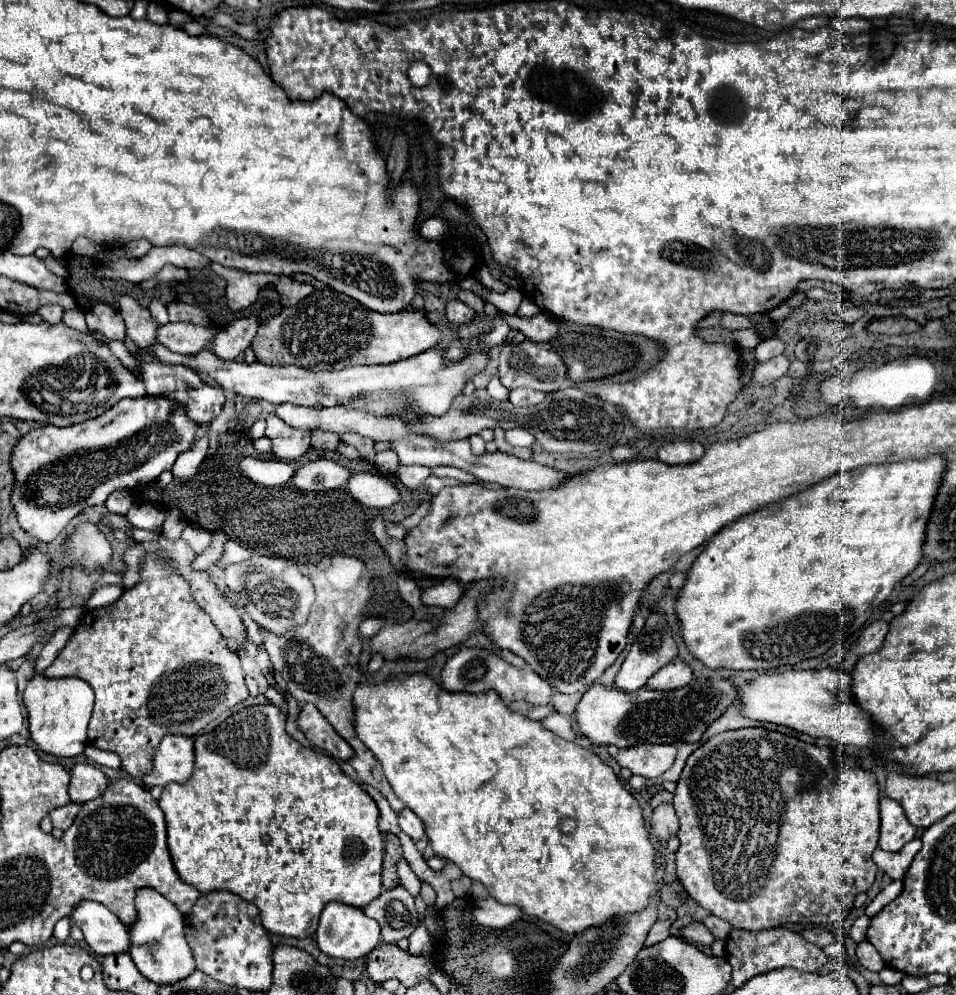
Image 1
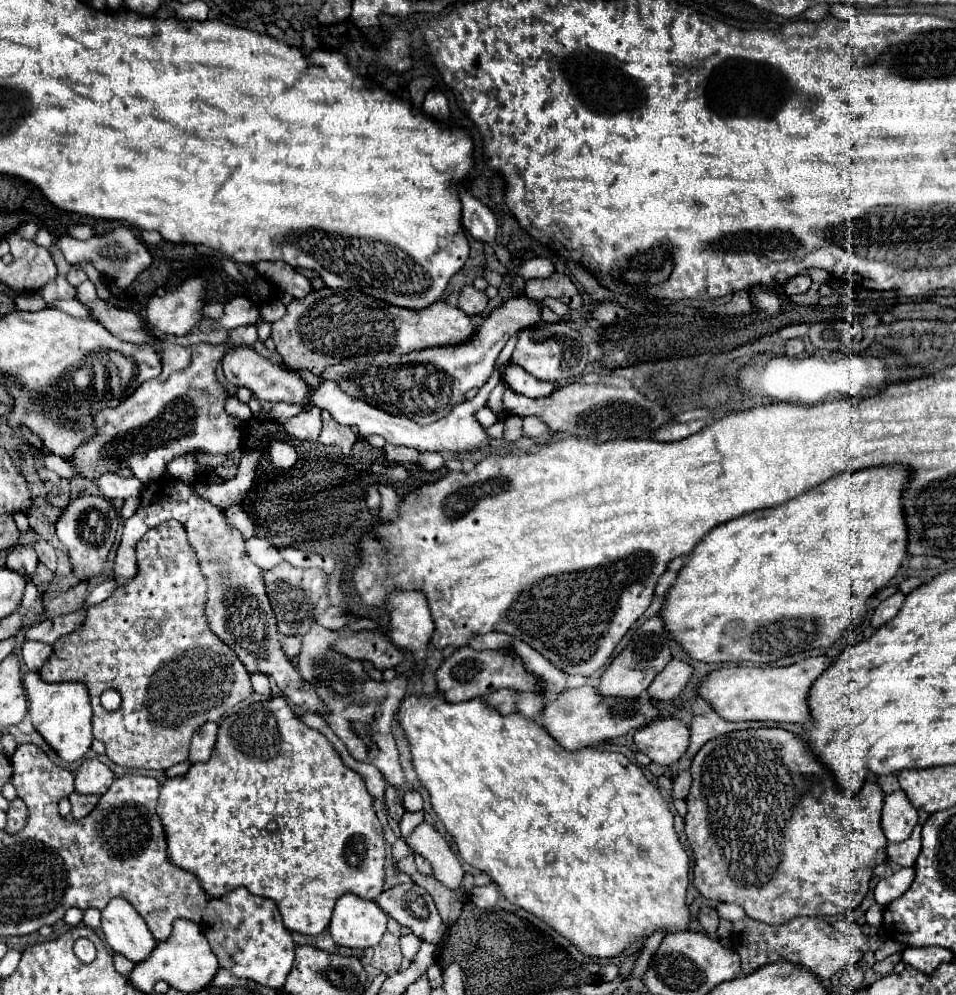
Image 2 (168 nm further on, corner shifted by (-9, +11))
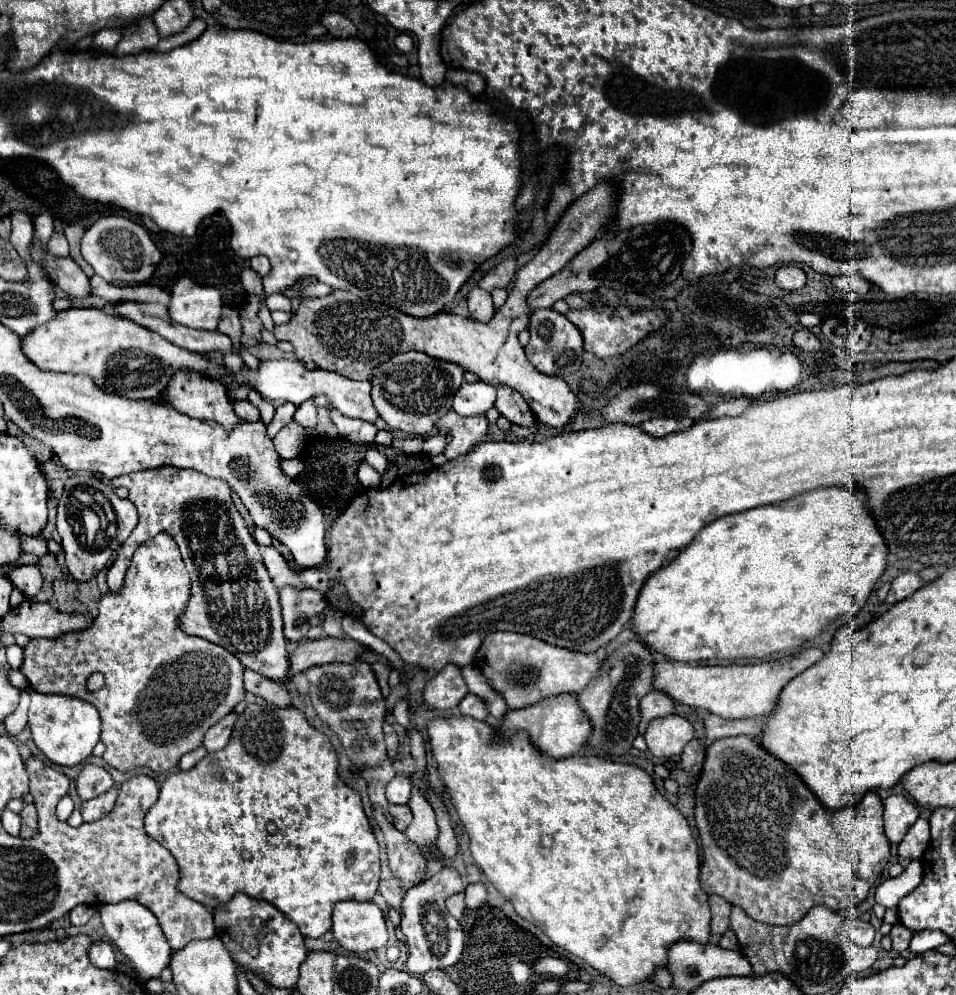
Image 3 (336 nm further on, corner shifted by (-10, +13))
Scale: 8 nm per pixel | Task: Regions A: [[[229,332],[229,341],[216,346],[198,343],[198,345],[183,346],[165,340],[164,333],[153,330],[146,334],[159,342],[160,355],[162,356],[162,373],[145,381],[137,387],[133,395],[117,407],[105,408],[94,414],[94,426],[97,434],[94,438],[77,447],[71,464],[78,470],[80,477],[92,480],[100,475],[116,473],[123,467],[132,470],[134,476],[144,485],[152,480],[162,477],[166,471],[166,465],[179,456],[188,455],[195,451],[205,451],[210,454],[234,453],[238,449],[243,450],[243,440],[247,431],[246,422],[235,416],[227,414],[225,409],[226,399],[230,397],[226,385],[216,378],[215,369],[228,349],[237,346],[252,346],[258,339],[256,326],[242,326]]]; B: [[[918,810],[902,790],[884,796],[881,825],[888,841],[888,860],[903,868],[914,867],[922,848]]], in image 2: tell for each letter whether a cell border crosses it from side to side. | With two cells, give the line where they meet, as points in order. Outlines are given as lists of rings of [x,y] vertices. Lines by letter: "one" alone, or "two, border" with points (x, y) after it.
A: one
B: two, border (918, 824), (912, 829), (906, 839), (898, 842), (888, 842)

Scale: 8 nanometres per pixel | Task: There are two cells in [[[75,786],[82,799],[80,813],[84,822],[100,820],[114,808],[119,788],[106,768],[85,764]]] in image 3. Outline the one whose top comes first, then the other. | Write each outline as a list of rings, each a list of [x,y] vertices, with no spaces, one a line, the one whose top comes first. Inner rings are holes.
[[[85,764],[75,780],[75,786],[78,790],[77,794],[84,802],[107,793],[117,785],[106,768],[95,764]]]
[[[116,786],[115,788],[110,789],[110,791],[107,791],[107,793],[82,802],[82,809],[80,809],[80,813],[84,818],[83,821],[97,821],[110,813],[110,810],[114,808],[114,804],[118,796],[118,790],[119,788]]]

